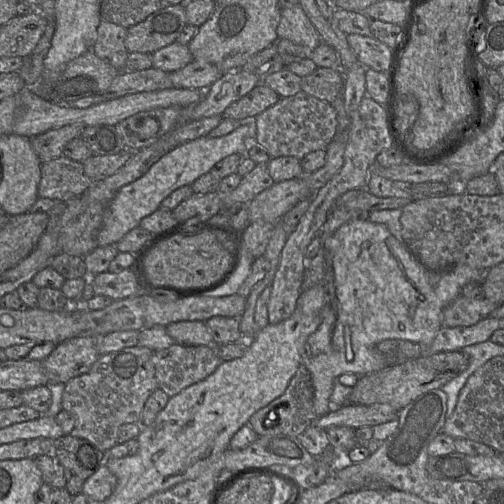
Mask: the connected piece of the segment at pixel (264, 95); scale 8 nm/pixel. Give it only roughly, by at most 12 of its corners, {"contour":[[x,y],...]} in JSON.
{"contour":[[260,82],[223,119],[254,119],[281,97]]}

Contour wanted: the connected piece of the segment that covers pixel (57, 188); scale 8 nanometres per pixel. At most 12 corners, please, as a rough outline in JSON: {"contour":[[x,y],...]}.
{"contour":[[41,162],[38,197],[67,202],[91,184],[83,163]]}

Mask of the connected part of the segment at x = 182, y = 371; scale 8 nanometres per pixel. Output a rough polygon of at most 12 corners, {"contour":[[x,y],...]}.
{"contour":[[174,343],[152,356],[169,397],[221,362],[213,345]]}

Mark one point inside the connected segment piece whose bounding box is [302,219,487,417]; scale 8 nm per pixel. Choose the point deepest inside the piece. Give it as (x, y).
(383, 291)

